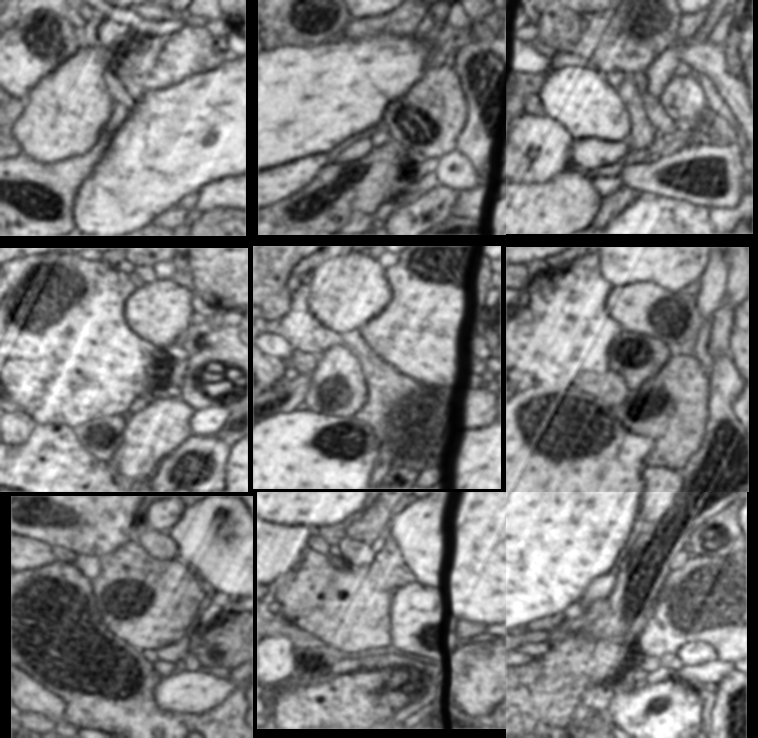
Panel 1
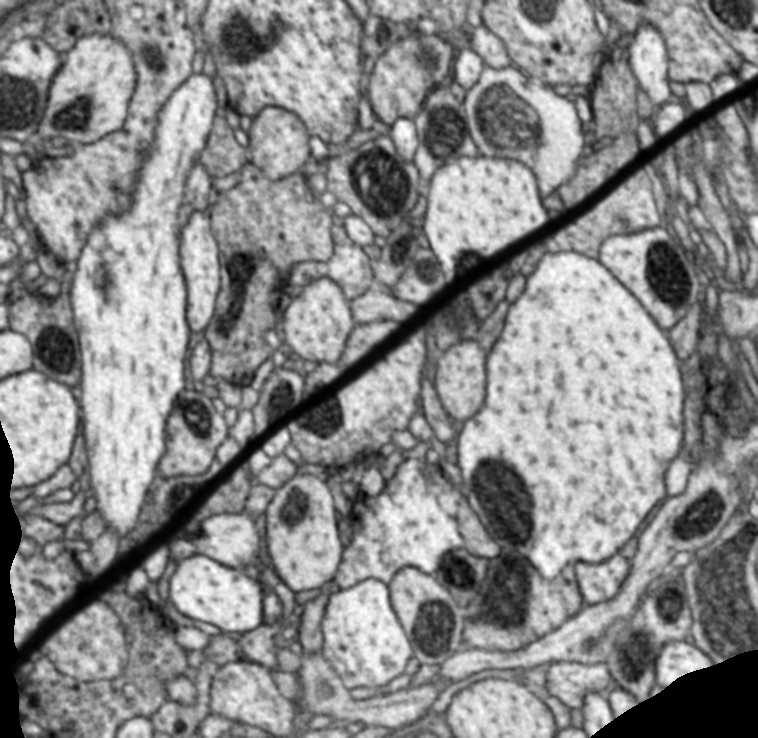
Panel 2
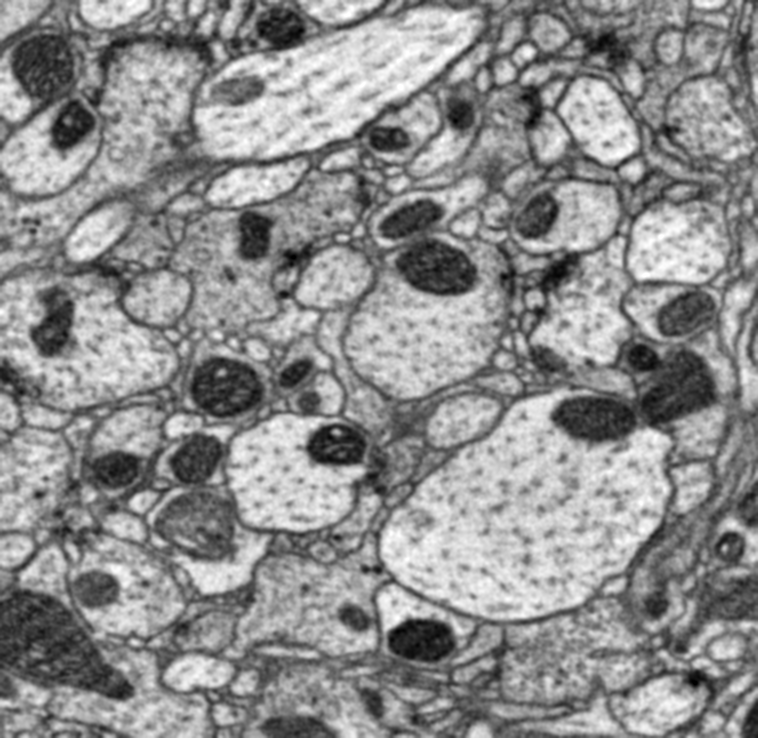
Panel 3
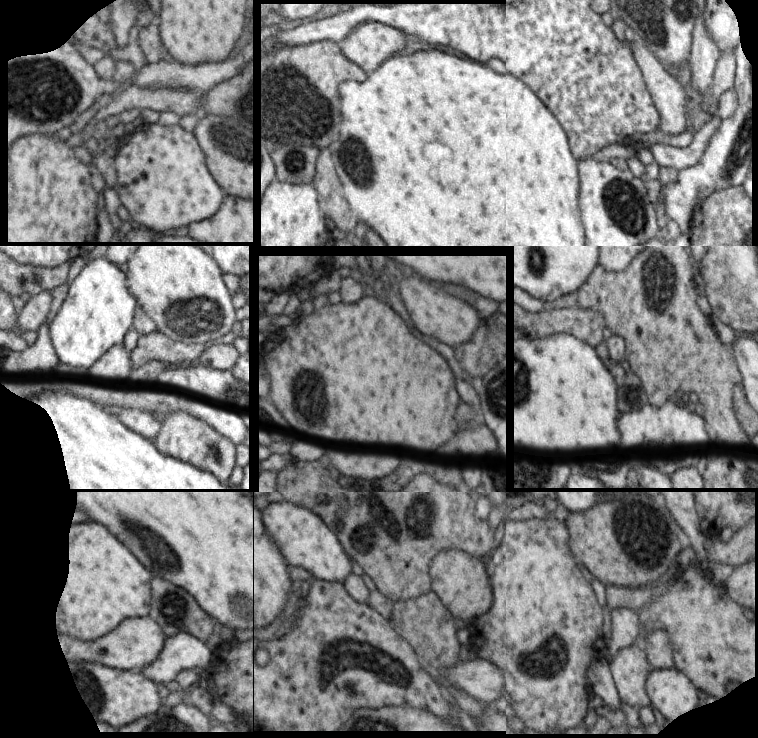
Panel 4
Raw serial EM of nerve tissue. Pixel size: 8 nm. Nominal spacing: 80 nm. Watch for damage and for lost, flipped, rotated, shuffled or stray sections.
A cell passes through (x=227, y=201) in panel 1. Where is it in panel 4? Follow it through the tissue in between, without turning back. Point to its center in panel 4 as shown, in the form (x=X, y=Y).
(x=305, y=540)

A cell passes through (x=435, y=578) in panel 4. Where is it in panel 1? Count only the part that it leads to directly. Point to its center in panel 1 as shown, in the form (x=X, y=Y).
(x=162, y=311)

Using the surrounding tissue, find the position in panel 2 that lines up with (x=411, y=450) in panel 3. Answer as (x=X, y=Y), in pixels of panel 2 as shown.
(x=474, y=313)

